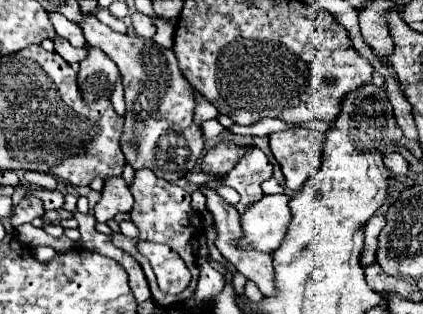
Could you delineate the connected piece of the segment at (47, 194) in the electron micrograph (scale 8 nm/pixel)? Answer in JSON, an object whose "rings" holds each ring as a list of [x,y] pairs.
{"rings":[[[27,188],[33,196],[37,196],[43,202],[45,210],[55,210],[63,204],[63,194],[59,190],[43,190],[43,188]]]}

